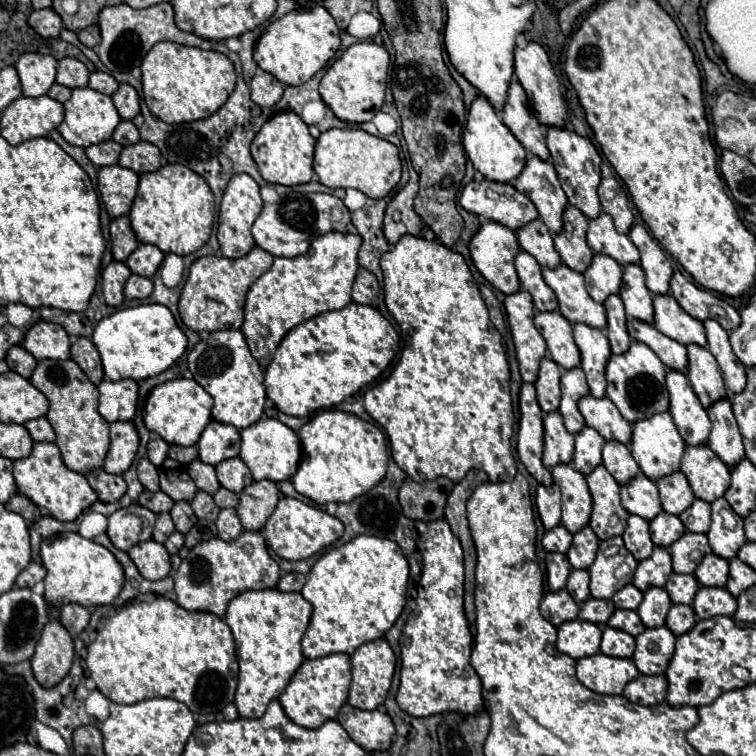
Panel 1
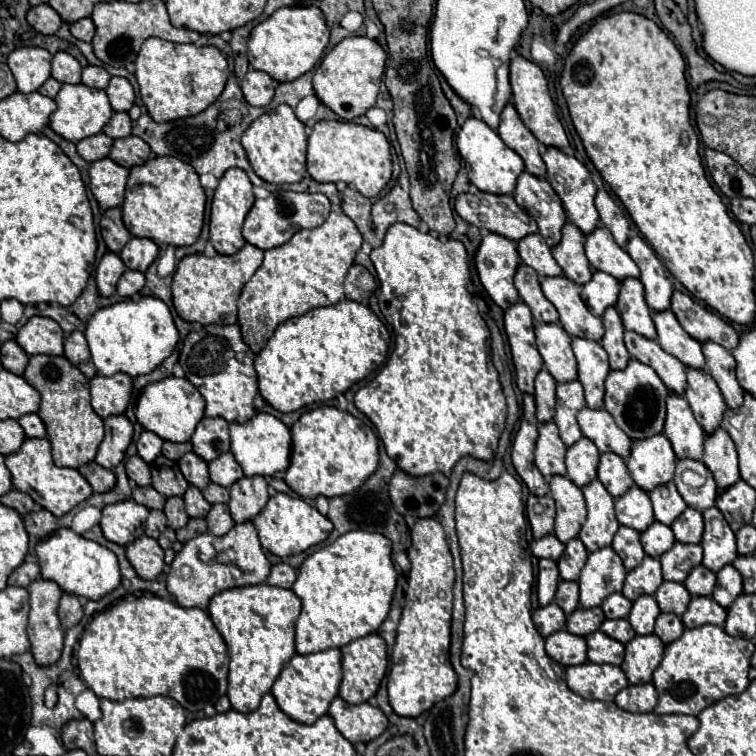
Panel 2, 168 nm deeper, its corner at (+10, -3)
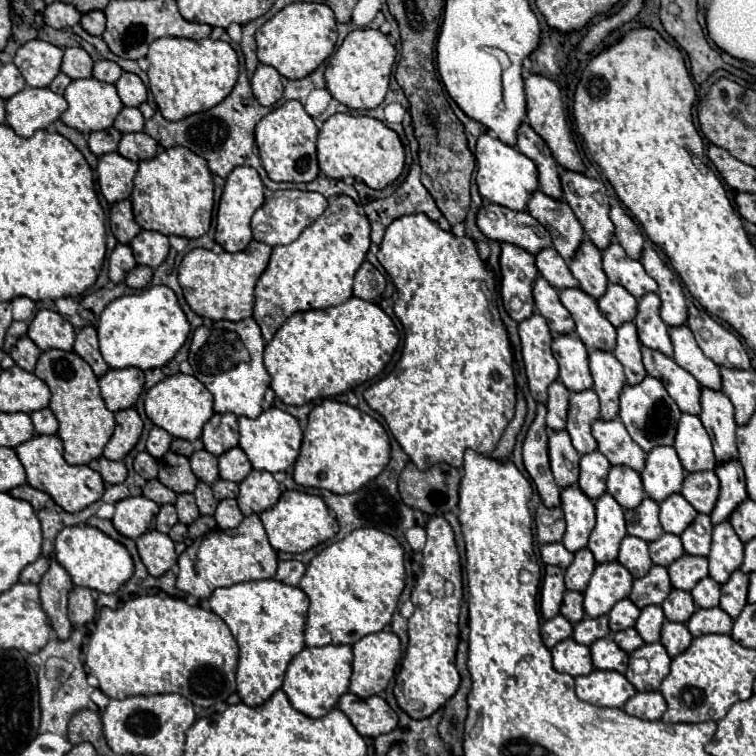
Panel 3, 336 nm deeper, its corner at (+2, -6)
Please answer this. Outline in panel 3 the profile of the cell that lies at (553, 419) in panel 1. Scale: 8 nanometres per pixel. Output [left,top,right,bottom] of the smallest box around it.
[549,431,581,489]

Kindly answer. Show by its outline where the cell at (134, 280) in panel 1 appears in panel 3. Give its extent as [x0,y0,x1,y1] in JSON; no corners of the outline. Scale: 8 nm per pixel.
[125,265,153,289]

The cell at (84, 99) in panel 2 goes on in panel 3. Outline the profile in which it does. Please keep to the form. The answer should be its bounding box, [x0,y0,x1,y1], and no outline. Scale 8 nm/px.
[61,77,123,133]

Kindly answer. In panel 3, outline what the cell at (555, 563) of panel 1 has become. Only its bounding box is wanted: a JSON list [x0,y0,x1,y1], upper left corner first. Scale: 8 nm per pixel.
[541,565,565,619]

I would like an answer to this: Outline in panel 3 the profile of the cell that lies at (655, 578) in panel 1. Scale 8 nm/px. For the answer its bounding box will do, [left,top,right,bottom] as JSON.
[629,565,671,609]

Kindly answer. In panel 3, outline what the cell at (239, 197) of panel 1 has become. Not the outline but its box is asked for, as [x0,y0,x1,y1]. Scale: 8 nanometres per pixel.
[215,167,263,251]

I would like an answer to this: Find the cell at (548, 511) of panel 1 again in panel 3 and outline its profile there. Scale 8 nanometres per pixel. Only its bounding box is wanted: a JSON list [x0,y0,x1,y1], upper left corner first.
[535,507,565,543]

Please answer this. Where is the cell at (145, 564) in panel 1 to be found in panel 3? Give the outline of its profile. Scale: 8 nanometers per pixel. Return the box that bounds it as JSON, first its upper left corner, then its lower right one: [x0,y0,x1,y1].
[137,529,177,577]

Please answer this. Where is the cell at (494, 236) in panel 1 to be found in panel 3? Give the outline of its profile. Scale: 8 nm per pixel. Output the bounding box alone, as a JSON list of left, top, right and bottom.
[501,243,539,321]

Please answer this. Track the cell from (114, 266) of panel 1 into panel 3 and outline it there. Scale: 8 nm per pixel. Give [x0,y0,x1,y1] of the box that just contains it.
[109,243,137,283]

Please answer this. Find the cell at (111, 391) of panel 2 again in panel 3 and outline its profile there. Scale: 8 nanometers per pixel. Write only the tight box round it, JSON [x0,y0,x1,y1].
[99,367,145,413]

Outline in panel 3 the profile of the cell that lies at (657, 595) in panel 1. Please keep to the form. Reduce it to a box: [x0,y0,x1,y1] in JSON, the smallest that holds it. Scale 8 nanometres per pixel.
[635,605,665,643]

